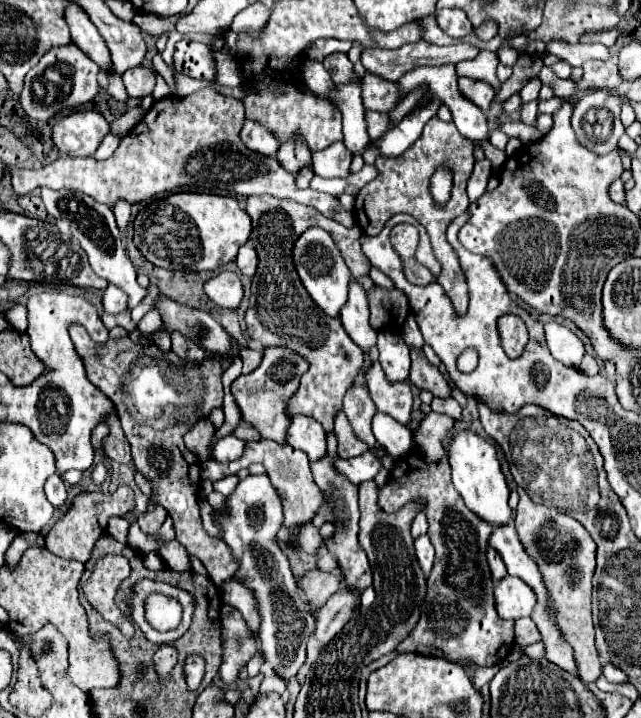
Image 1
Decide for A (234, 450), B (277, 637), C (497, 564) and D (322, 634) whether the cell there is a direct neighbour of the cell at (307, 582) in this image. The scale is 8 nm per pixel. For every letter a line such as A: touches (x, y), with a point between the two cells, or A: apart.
A: apart
B: touches (300, 591)
C: apart
D: touches (327, 601)

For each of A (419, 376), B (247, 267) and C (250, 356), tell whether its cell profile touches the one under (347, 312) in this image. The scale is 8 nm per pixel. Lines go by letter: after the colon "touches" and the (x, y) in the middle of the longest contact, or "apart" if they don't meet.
A: apart
B: apart
C: apart

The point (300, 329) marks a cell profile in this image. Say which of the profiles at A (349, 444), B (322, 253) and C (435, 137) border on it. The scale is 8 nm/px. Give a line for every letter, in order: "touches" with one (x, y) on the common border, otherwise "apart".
A: touches (334, 420)
B: touches (299, 275)
C: touches (360, 227)

